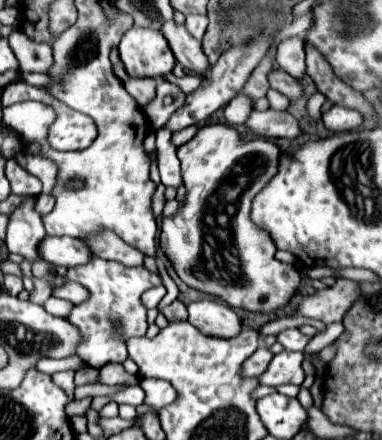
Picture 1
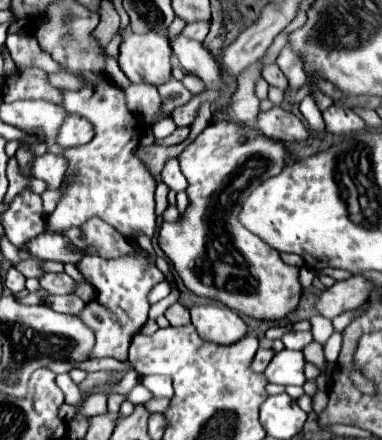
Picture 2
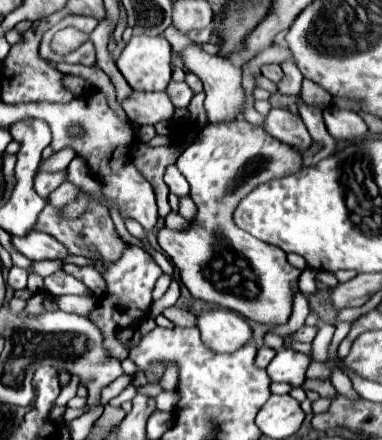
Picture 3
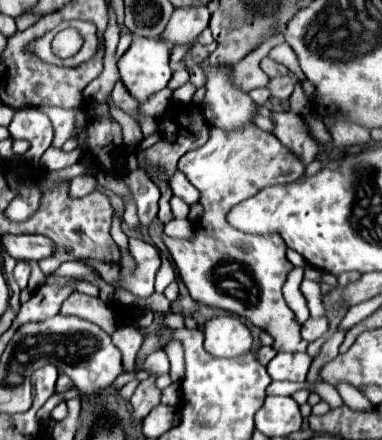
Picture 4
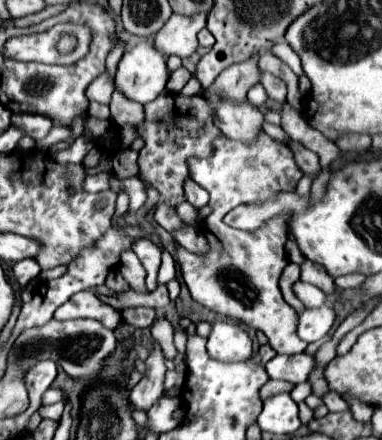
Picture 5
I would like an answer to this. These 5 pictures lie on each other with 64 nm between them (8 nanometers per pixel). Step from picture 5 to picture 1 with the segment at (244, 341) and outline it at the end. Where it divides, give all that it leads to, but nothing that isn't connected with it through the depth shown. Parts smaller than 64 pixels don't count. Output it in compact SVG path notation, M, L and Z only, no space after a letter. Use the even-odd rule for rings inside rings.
M202 298L188 304L188 322L206 336L232 338L242 330L240 316L224 302Z

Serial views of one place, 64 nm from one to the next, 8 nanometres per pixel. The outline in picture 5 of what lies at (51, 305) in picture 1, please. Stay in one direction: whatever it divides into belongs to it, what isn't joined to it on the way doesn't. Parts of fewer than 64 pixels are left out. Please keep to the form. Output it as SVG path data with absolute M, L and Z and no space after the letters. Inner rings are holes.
M92 292L74 294L68 302L64 302L54 312L56 320L70 320L70 318L78 318L78 316L88 316L88 318L94 318L94 320L102 320L102 324L108 330L116 330L116 326L122 320L118 310L114 310L110 304L100 302Z

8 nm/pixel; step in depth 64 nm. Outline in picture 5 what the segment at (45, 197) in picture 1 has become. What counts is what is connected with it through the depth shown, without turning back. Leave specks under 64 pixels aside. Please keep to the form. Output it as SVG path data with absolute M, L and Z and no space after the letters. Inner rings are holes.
M100 172L94 176L88 176L86 182L82 184L84 192L100 192L100 190L108 190L108 172Z

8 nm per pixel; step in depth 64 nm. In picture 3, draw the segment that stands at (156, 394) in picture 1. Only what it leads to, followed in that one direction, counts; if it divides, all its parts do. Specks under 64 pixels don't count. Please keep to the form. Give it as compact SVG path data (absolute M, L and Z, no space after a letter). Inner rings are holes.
M168 368L162 378L156 378L156 380L150 380L152 384L160 384L164 392L172 392L176 388L176 382L178 382L178 372L174 368Z

